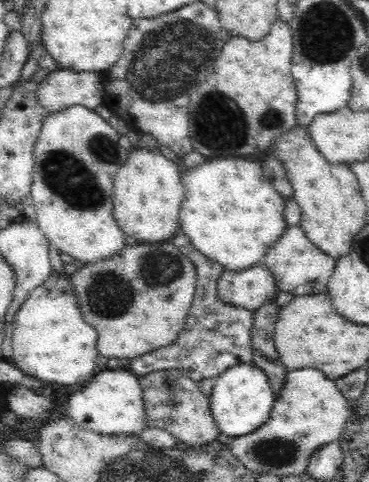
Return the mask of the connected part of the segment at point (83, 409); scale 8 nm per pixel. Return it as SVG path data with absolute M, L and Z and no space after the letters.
M98 370L95 376L75 389L68 398L67 416L76 426L101 435L138 436L151 426L138 376L129 370Z

